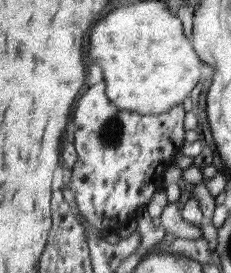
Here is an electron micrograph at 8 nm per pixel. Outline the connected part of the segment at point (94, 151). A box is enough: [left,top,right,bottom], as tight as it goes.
[70,81,185,234]

